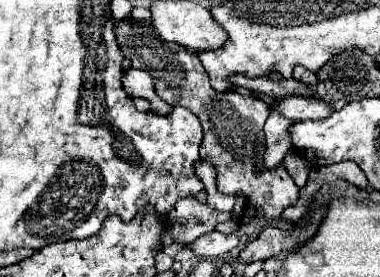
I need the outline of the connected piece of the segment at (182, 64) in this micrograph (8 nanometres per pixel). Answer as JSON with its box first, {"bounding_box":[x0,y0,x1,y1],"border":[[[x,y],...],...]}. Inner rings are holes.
{"bounding_box":[115,18,299,240],"border":[[[131,18],[119,20],[115,24],[115,40],[123,58],[131,60],[133,68],[147,70],[151,74],[151,78],[155,80],[155,92],[161,100],[171,106],[183,106],[195,112],[201,120],[205,136],[199,152],[217,168],[217,190],[231,196],[243,196],[247,204],[253,204],[245,206],[245,212],[239,218],[239,228],[255,234],[251,240],[255,240],[267,226],[291,228],[293,224],[273,218],[279,218],[285,206],[295,204],[295,200],[299,198],[299,188],[287,174],[283,164],[271,172],[263,170],[263,124],[269,116],[269,106],[261,98],[245,98],[237,92],[213,90],[197,54],[179,44],[161,40],[147,22],[135,22]]]}

